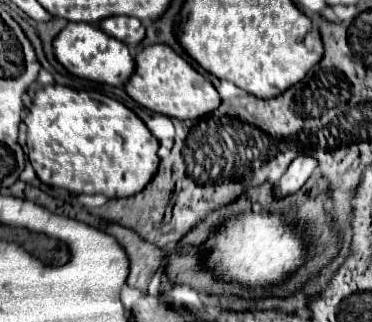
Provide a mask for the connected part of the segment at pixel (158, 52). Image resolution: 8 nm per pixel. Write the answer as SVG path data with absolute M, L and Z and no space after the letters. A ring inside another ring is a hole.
M153 44L143 48L135 56L135 74L127 82L127 94L143 104L145 108L177 118L199 118L207 112L213 112L221 104L221 96L211 84L209 78L199 74L183 56L179 56L171 46L167 44Z

